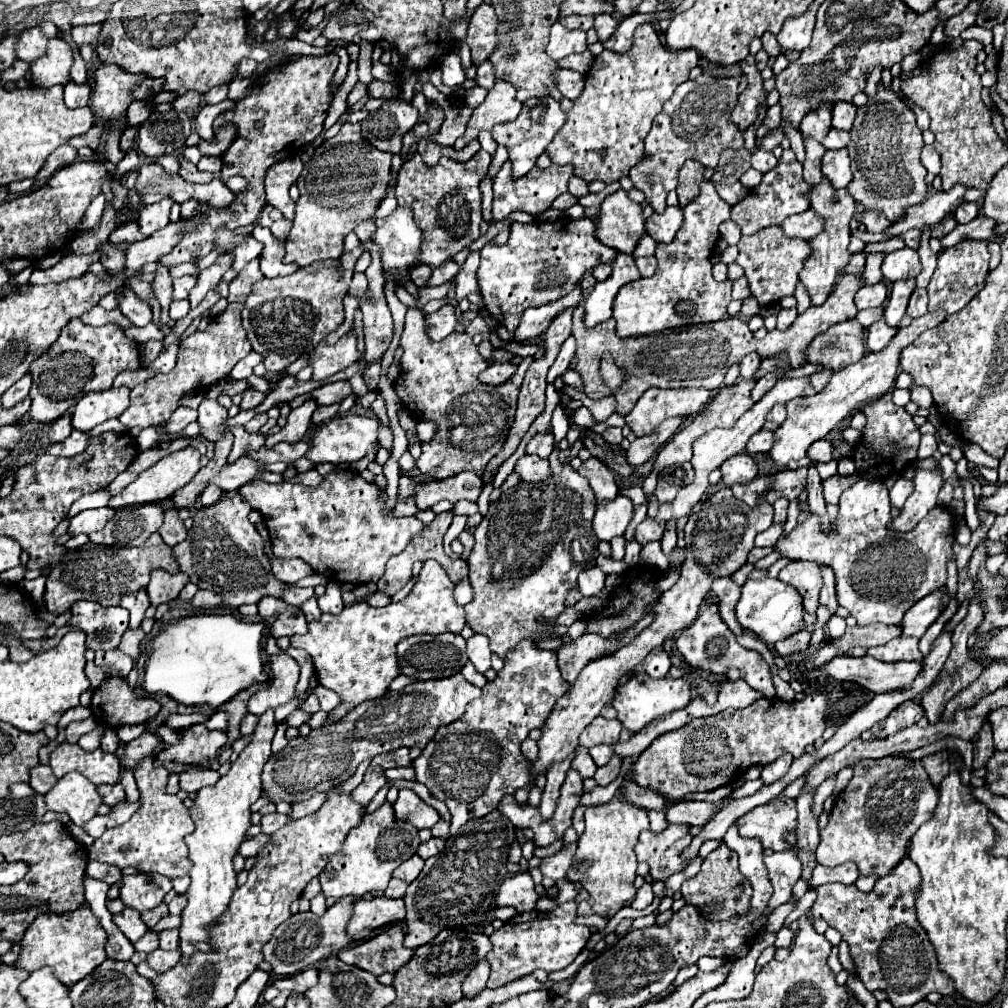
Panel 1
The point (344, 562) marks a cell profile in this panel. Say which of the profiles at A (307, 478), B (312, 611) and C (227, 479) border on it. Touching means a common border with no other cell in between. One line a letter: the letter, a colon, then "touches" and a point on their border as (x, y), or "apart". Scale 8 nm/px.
A: touches (307, 484)
B: apart
C: touches (246, 484)

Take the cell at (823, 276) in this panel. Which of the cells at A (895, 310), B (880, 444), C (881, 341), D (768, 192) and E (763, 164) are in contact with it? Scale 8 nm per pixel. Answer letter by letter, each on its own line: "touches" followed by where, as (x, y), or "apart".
A: apart
B: apart
C: apart
D: touches (808, 196)
E: apart

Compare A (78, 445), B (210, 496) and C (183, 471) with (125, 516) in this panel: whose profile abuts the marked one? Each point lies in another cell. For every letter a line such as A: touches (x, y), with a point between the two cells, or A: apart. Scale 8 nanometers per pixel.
A: apart
B: apart
C: touches (137, 505)

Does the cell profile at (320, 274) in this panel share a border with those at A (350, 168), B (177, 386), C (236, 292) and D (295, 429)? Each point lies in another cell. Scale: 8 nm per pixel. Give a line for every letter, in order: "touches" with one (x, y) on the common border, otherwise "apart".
A: touches (319, 260)
B: touches (244, 328)
C: touches (250, 289)
D: apart

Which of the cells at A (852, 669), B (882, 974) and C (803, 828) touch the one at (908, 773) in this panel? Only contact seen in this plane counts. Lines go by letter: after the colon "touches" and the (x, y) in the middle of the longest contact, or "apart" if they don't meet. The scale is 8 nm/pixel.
A: apart
B: touches (891, 869)
C: touches (817, 847)

